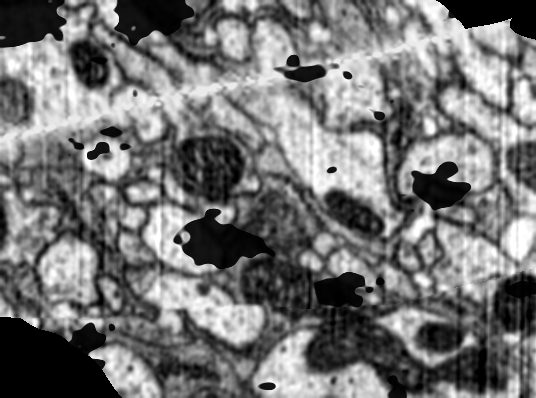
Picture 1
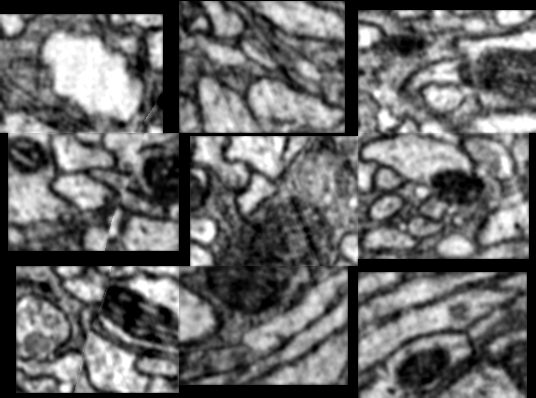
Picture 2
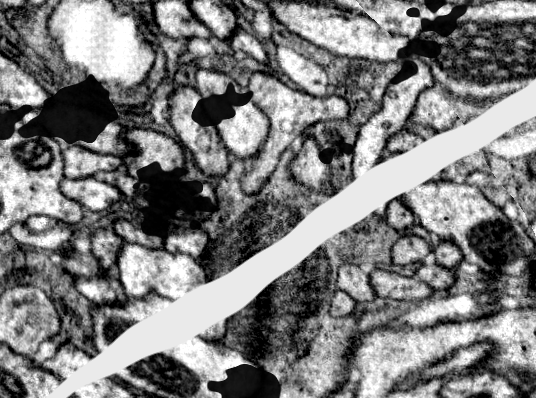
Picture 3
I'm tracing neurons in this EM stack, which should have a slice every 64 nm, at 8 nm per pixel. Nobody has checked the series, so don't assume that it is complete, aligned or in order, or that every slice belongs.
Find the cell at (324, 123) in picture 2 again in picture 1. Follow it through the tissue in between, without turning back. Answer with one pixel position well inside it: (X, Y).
(355, 92)

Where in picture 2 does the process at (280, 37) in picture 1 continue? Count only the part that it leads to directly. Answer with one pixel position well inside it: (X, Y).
(259, 141)

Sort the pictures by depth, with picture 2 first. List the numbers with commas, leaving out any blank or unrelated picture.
2, 3, 1

